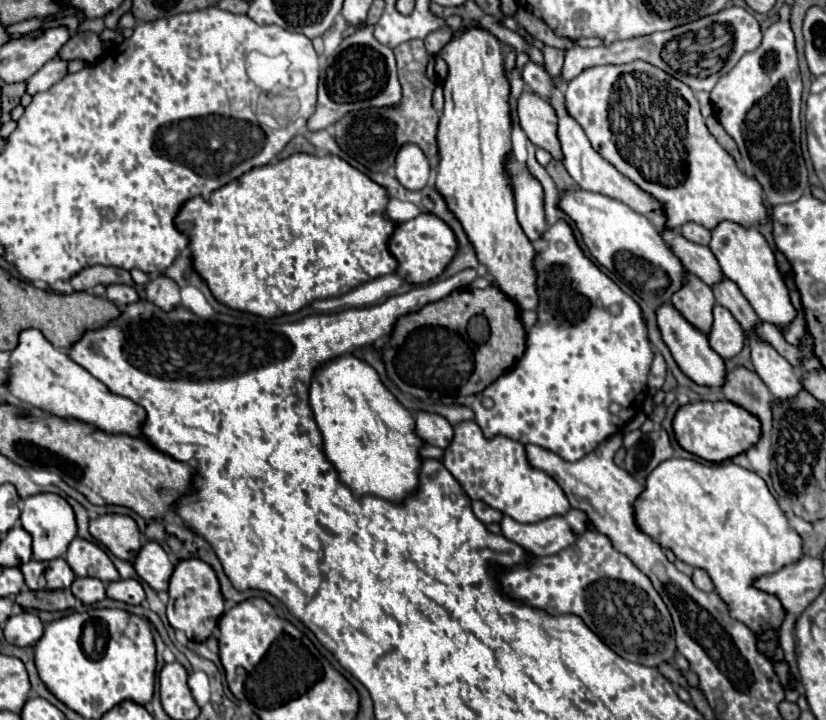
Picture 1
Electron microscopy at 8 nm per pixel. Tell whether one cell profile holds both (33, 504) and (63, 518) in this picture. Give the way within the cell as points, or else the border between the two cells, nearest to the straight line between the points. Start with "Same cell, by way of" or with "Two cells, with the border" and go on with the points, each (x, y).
Same cell, by way of (48, 513)

